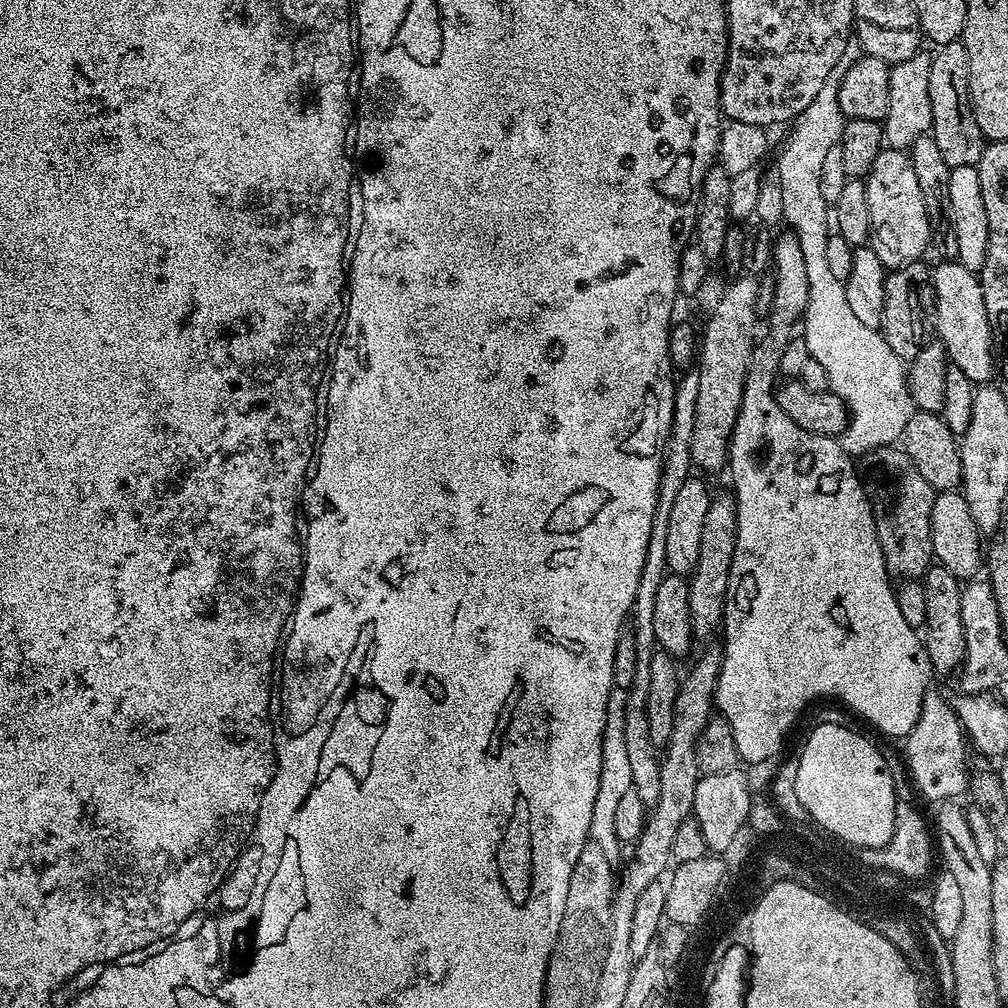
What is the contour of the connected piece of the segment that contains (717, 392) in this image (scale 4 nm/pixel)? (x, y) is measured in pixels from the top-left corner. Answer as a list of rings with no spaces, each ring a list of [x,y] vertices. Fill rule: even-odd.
[[[751,274],[733,279],[728,292],[721,294],[704,324],[704,336],[702,332],[698,344],[698,400],[694,402],[694,438],[690,442],[693,465],[701,473],[716,472],[728,462],[728,444],[742,406],[746,370],[750,370],[752,327],[756,324],[756,295],[760,292],[760,283]]]

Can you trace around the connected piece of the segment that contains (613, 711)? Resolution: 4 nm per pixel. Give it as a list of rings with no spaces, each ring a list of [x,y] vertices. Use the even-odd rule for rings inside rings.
[[[613,687],[607,698],[606,724],[603,730],[602,764],[599,766],[599,782],[594,809],[590,816],[589,841],[599,848],[600,852],[611,861],[617,861],[622,849],[622,843],[618,839],[614,825],[615,811],[624,792],[632,789],[630,761],[627,760],[625,738],[623,737],[623,723],[625,721],[625,704],[627,691],[623,688]]]

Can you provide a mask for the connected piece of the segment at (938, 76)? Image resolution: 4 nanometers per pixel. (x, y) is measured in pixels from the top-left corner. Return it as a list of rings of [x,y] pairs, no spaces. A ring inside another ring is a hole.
[[[963,39],[946,42],[932,52],[930,62],[930,102],[932,103],[931,136],[938,147],[942,158],[952,169],[958,166],[976,165],[984,153],[985,138],[982,130],[978,130],[978,122],[974,118],[972,99],[970,98],[970,58],[966,54]]]

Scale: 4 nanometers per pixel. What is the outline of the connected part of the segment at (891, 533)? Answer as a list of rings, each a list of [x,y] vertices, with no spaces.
[[[903,447],[875,448],[859,457],[858,471],[864,482],[864,490],[872,504],[874,526],[878,542],[882,546],[889,577],[914,580],[923,577],[932,567],[932,539],[930,538],[930,514],[934,510],[938,492],[918,474],[918,466],[910,462]]]

